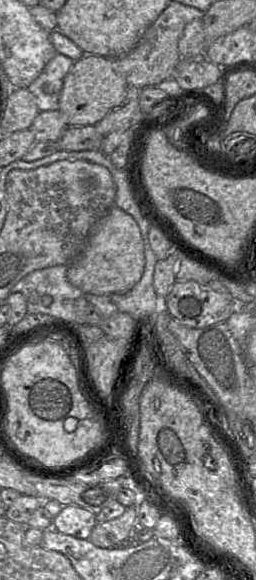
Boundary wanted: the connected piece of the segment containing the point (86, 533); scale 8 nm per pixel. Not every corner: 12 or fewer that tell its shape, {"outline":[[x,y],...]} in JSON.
{"outline":[[67,505],[52,528],[78,539],[89,539],[94,513]]}

